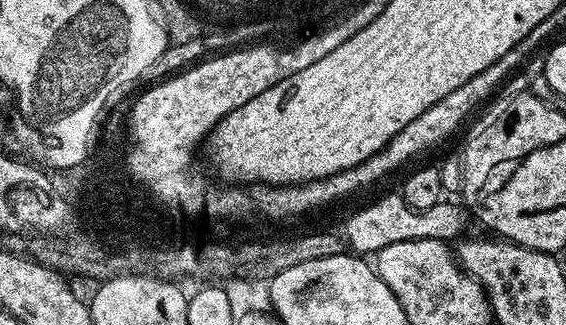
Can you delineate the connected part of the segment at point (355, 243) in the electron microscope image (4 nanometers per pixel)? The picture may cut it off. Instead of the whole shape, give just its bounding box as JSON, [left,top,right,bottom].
[344,193,466,256]

